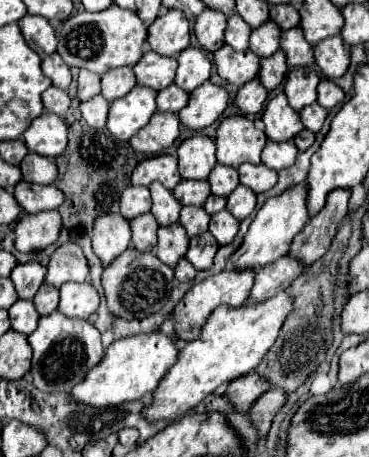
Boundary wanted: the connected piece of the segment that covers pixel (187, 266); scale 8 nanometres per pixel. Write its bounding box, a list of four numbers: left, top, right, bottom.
[175,259,197,283]

